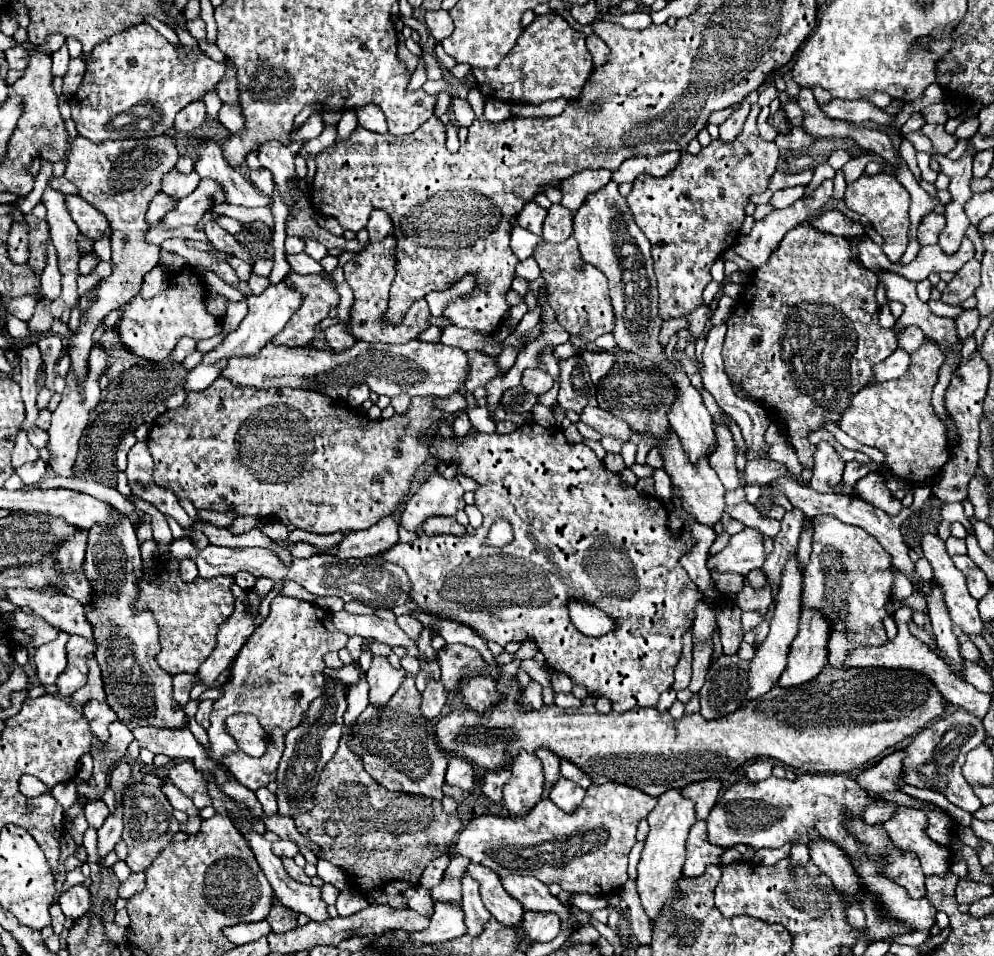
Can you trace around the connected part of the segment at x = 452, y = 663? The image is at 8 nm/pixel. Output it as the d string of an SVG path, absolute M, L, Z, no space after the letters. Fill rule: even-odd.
M445 644L437 652L437 664L441 666L441 684L447 696L457 694L465 678L469 680L489 668L479 650L465 644Z

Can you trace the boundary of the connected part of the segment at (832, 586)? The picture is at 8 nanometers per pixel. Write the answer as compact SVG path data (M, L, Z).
M835 516L813 518L813 552L809 564L803 568L801 608L821 612L831 624L827 642L827 662L831 668L845 668L843 662L859 646L881 646L887 642L883 620L889 616L887 604L895 570L889 554L859 526L845 524Z

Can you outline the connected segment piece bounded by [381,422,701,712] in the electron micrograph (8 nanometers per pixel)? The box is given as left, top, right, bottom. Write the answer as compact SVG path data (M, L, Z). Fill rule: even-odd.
M535 422L531 424L525 424L525 426L519 426L515 432L511 434L479 434L475 440L467 440L463 438L461 442L459 440L439 440L435 438L433 440L435 444L435 456L441 458L443 462L455 462L457 464L457 470L461 474L465 474L468 478L471 478L479 484L479 488L475 490L475 506L479 509L483 516L483 523L475 534L463 534L463 536L449 536L449 534L443 534L443 536L435 536L435 538L425 538L423 536L417 536L413 542L407 542L407 544L395 544L391 550L383 552L381 558L387 560L387 562L393 562L397 566L401 566L403 570L407 570L407 576L411 580L411 590L409 590L409 598L411 602L415 602L421 610L429 612L431 616L437 616L441 620L455 620L459 624L465 624L469 626L477 636L481 636L483 640L487 642L497 642L501 646L505 646L507 642L511 640L519 640L523 642L525 638L531 638L537 642L539 650L545 654L545 660L547 664L557 670L557 672L563 672L567 674L573 684L581 684L587 688L587 692L591 696L605 696L611 700L611 706L615 712L627 712L631 710L633 706L657 706L657 700L659 700L659 694L669 690L671 684L673 684L673 670L679 662L679 656L681 656L681 636L683 632L687 630L689 622L687 622L687 616L693 614L693 608L695 608L695 602L701 600L701 592L697 590L697 586L689 580L687 572L679 566L679 558L687 552L687 548L691 546L691 538L687 532L683 532L679 538L677 536L671 536L669 534L669 528L667 528L667 516L665 516L665 506L659 502L659 500L649 500L645 496L641 496L633 486L625 484L621 480L621 474L615 474L611 472L597 456L591 448L587 448L585 444L569 444L563 436L563 430L559 426L551 426L551 428L543 428ZM497 518L505 518L511 526L513 526L513 542L501 546L501 548L493 548L493 546L485 546L485 538L489 534L489 528L491 524L497 520ZM599 546L615 546L615 550L619 550L619 554L627 554L627 562L631 562L631 570L635 570L635 590L623 590L623 594L603 594L603 586L595 586L595 578L591 578L591 574L587 574L587 558L591 558L591 554L595 554L595 550L599 550ZM569 600L579 600L579 602L587 602L587 604L593 604L597 606L599 610L603 610L605 614L609 614L613 620L617 620L617 628L605 636L585 636L581 634L573 624L571 624L571 618L569 618Z

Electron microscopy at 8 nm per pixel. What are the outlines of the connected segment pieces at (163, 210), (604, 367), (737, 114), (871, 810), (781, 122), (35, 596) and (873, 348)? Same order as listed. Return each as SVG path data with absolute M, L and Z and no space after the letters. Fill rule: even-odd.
M163 192L155 194L153 200L149 202L149 208L147 208L147 222L153 224L157 222L159 218L163 218L163 214L167 214L167 210L171 210L175 206L175 200Z
M583 352L581 354L587 368L589 368L589 374L591 374L591 380L593 384L597 384L613 366L615 358L611 352Z
M743 100L743 102L739 102L739 108L725 122L719 124L719 132L721 132L723 140L731 142L735 138L735 134L739 134L741 126L743 126L747 114L749 114L749 110L751 110L751 104L747 100Z
M873 804L873 806L869 806L867 810L865 810L865 814L863 814L863 820L867 822L867 824L871 824L871 826L875 826L875 824L881 824L881 822L885 822L885 818L891 818L891 806L887 806L887 804Z
M781 106L775 114L771 114L769 116L769 124L777 130L777 134L789 134L791 132L791 128L793 128L793 124L787 120L787 116L785 116L785 108Z
M15 588L7 590L7 600L11 600L17 606L29 606L45 622L67 634L79 634L83 638L93 640L91 624L85 618L83 604L71 596Z
M803 224L789 230L779 250L771 254L767 266L753 272L737 300L737 308L727 320L723 362L729 380L733 384L739 382L745 398L761 404L771 418L787 430L789 442L803 468L813 468L815 444L809 442L809 434L823 430L825 424L839 426L855 392L875 382L873 366L883 362L897 348L895 332L879 324L875 288L877 276L863 270L863 266L851 258L847 238L825 234Z

